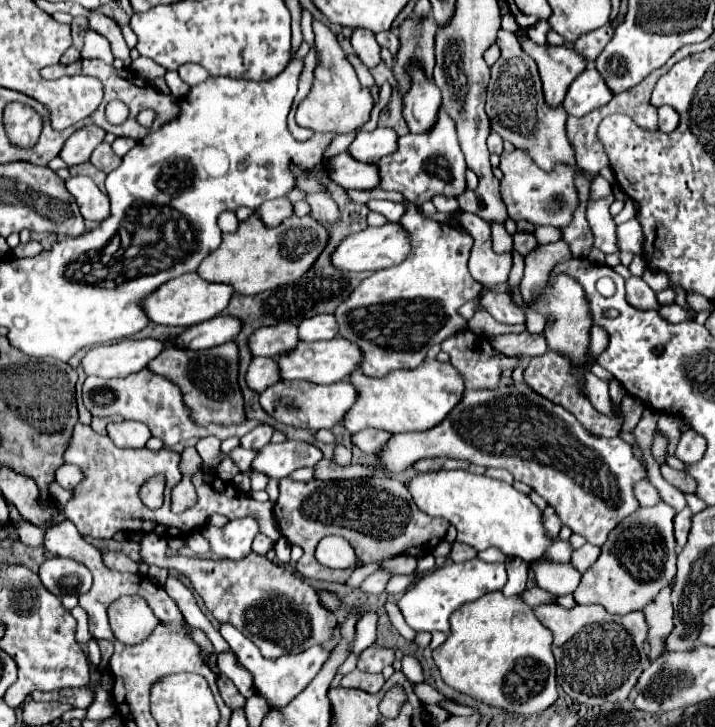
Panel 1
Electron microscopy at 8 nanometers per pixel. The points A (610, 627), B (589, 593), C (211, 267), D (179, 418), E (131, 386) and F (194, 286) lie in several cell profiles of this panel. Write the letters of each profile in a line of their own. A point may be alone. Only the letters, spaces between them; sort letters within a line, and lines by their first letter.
A
B
C
D E
F

